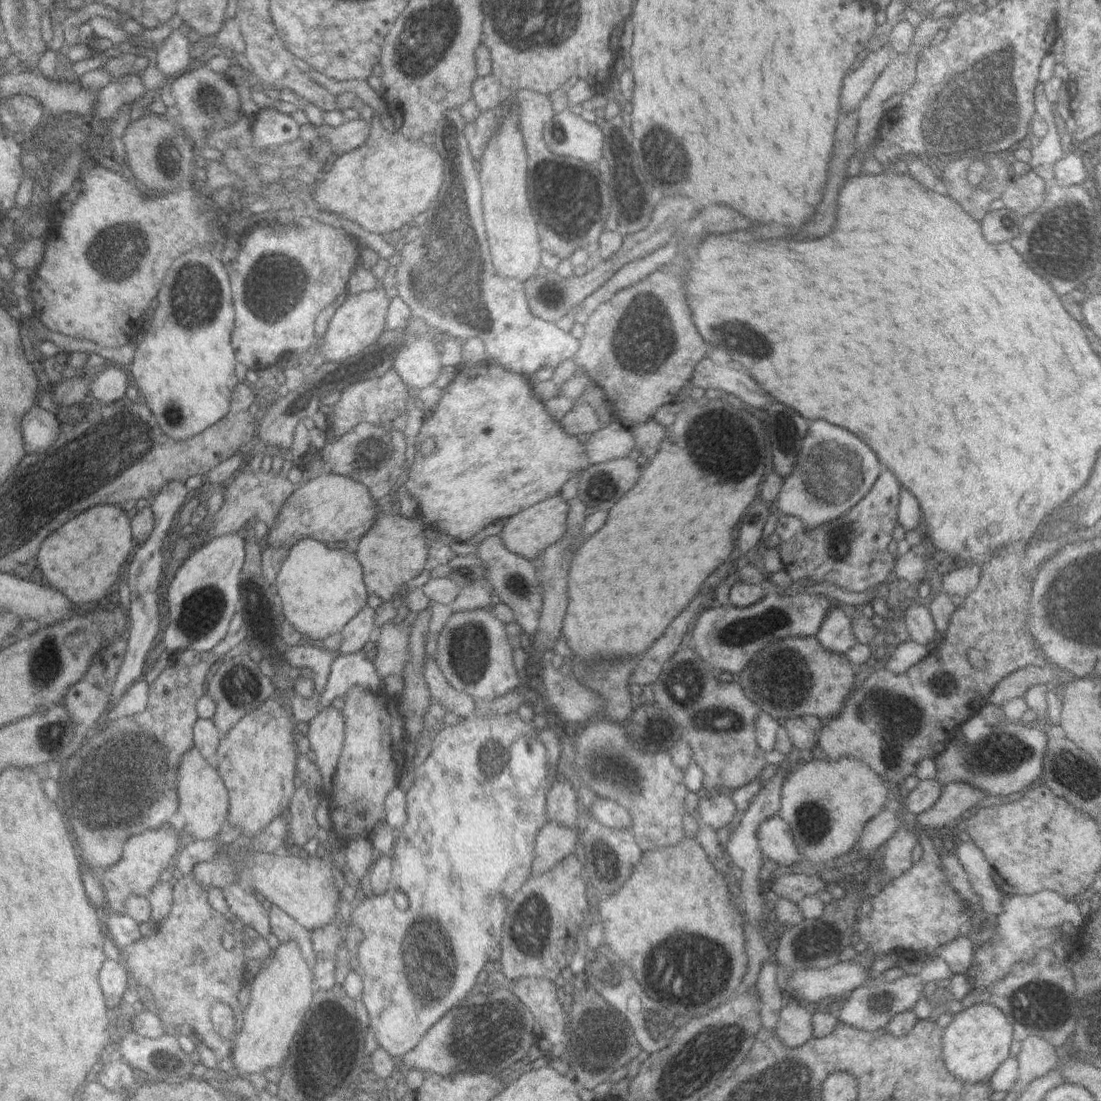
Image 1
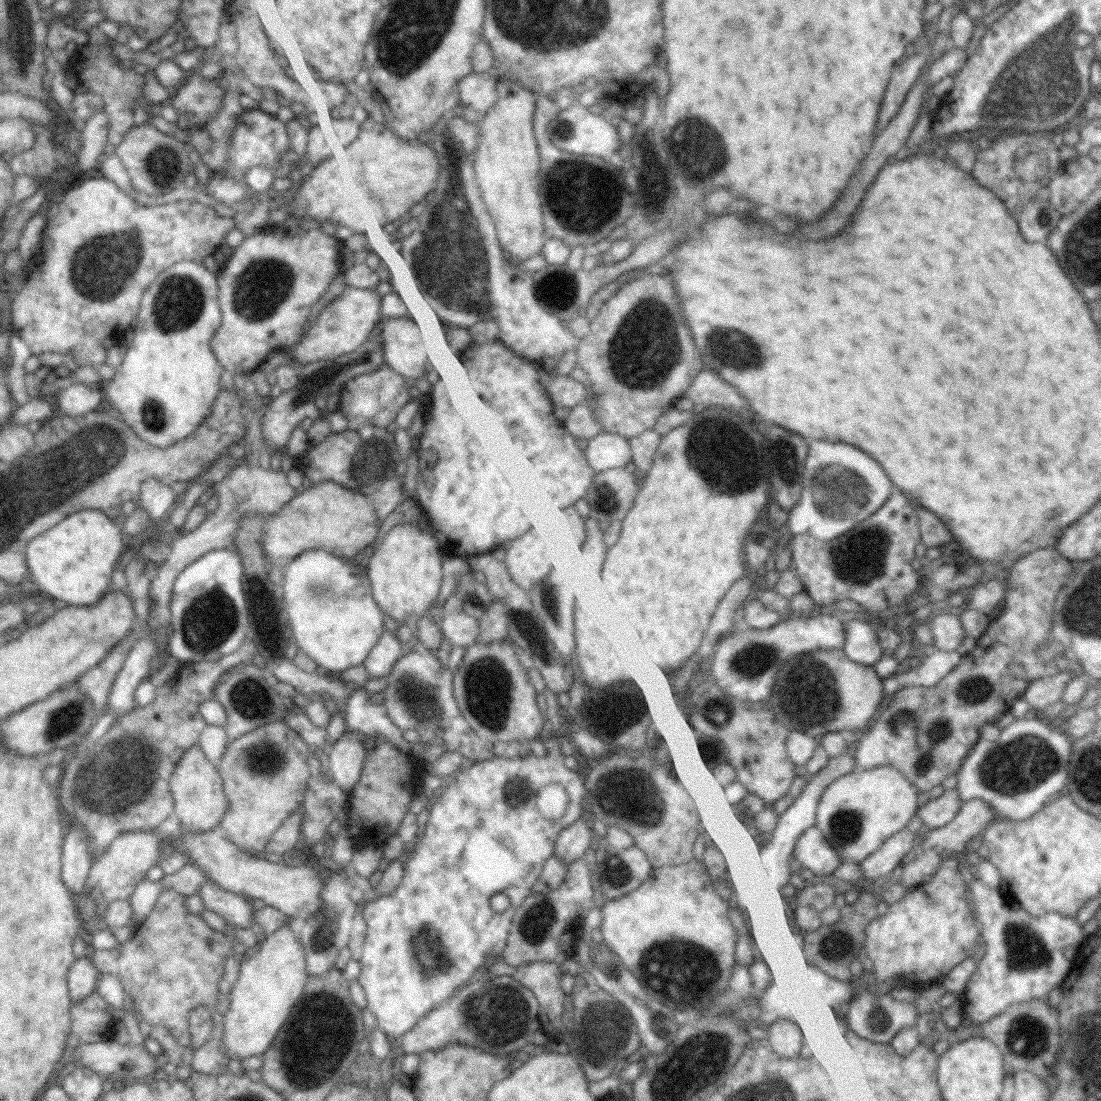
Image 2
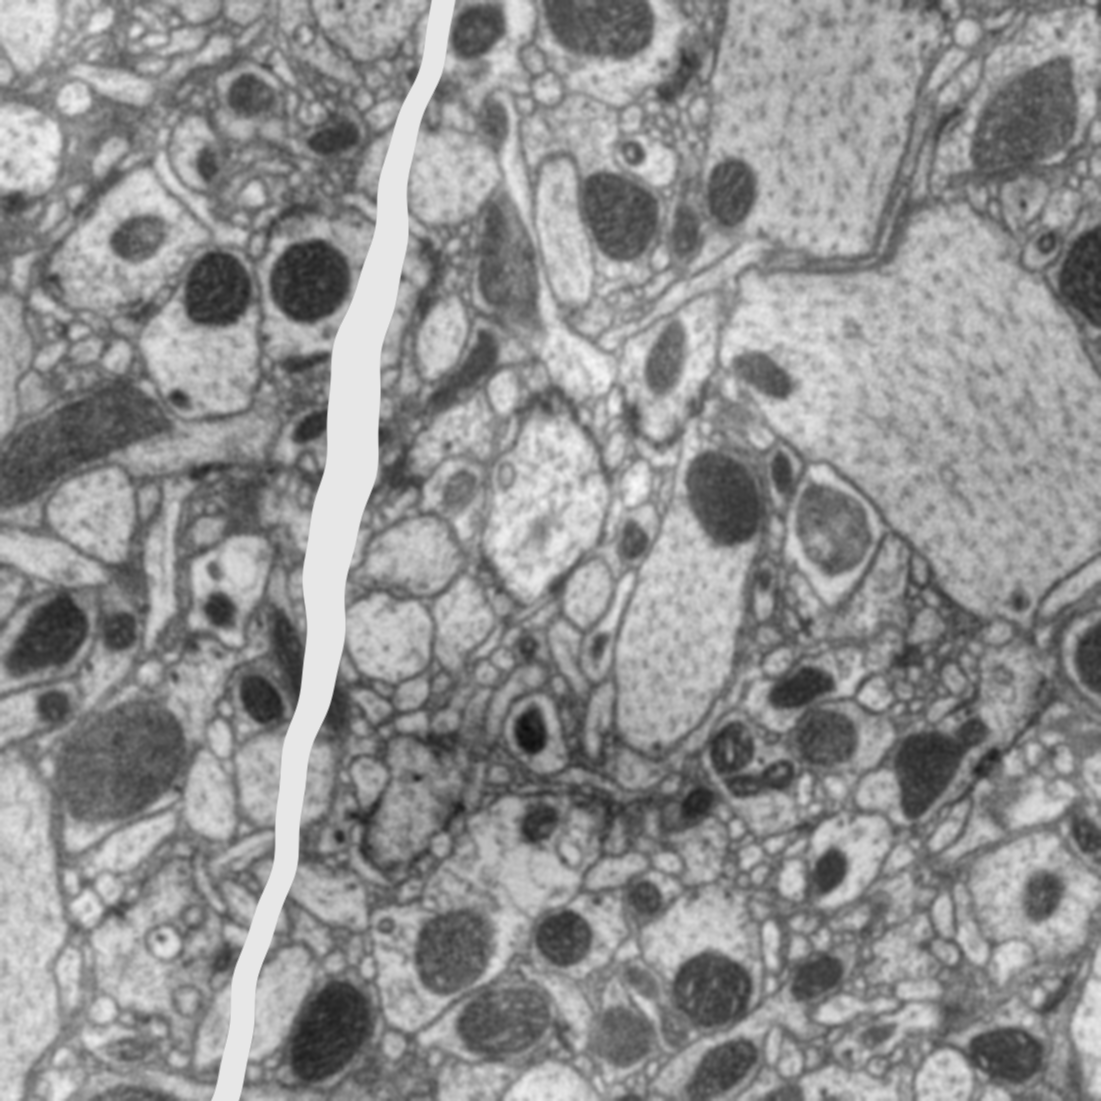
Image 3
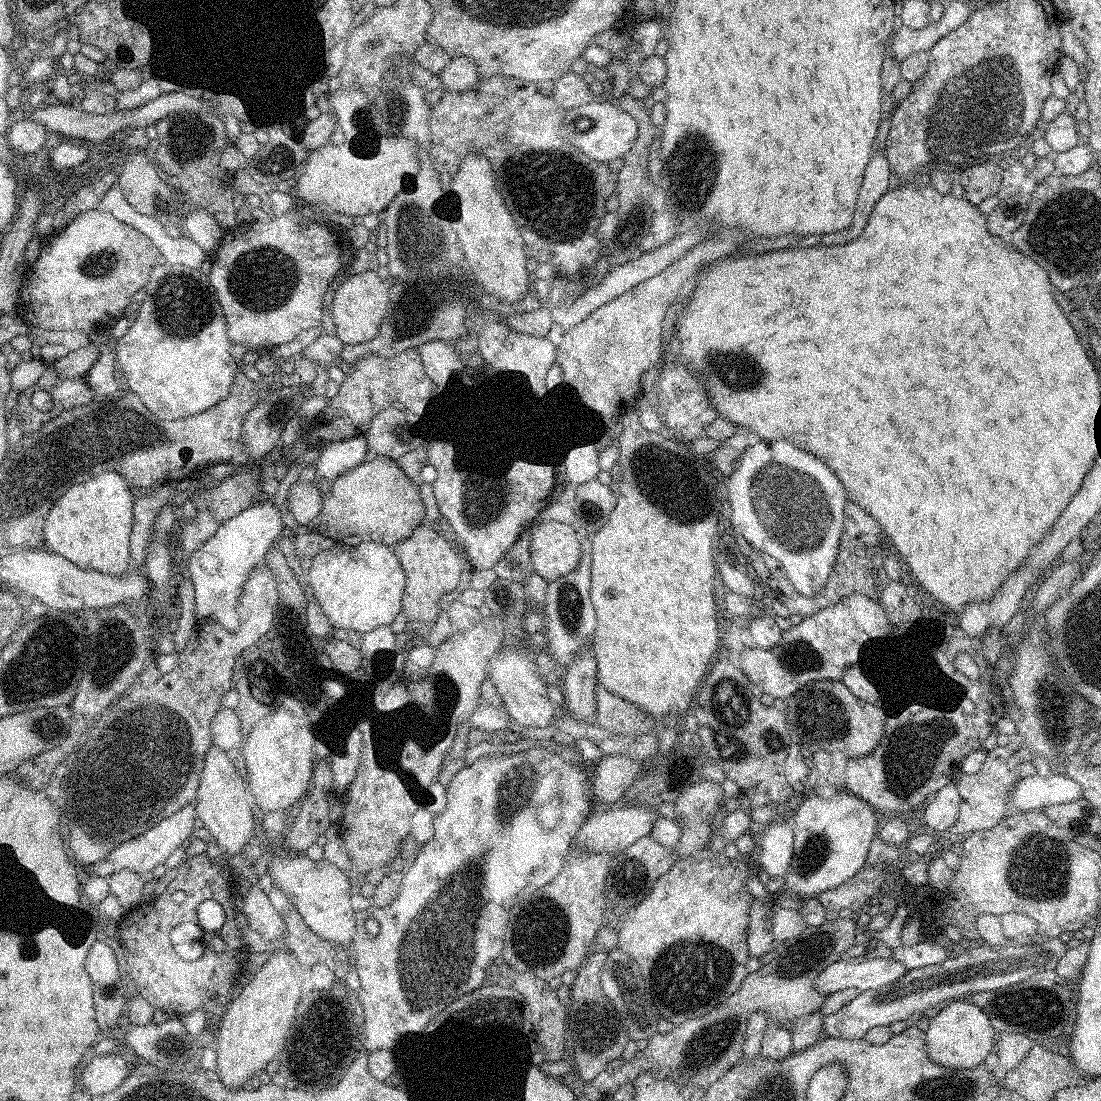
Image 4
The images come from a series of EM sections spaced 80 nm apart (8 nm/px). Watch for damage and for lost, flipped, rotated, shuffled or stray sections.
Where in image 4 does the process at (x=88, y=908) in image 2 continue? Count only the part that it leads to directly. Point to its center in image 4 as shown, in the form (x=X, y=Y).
(x=142, y=854)

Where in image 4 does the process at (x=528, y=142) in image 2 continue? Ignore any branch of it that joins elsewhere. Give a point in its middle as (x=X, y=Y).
(x=493, y=246)

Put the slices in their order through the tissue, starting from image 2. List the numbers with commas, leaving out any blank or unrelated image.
2, 1, 3, 4

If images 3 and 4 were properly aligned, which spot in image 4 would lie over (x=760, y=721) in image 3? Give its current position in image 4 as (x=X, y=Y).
(x=754, y=684)

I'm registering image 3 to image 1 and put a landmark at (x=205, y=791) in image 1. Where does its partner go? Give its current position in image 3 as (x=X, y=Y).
(x=212, y=787)

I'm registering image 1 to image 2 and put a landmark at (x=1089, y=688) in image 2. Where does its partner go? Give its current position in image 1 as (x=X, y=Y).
(x=1054, y=686)

